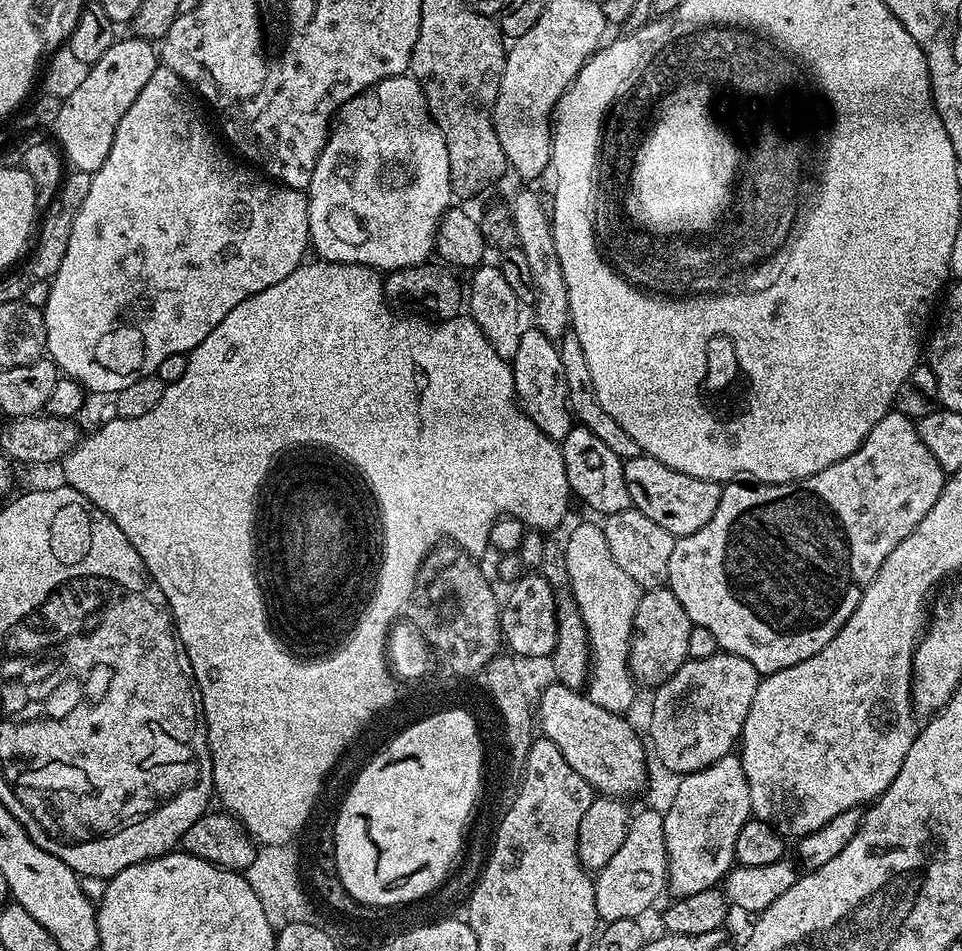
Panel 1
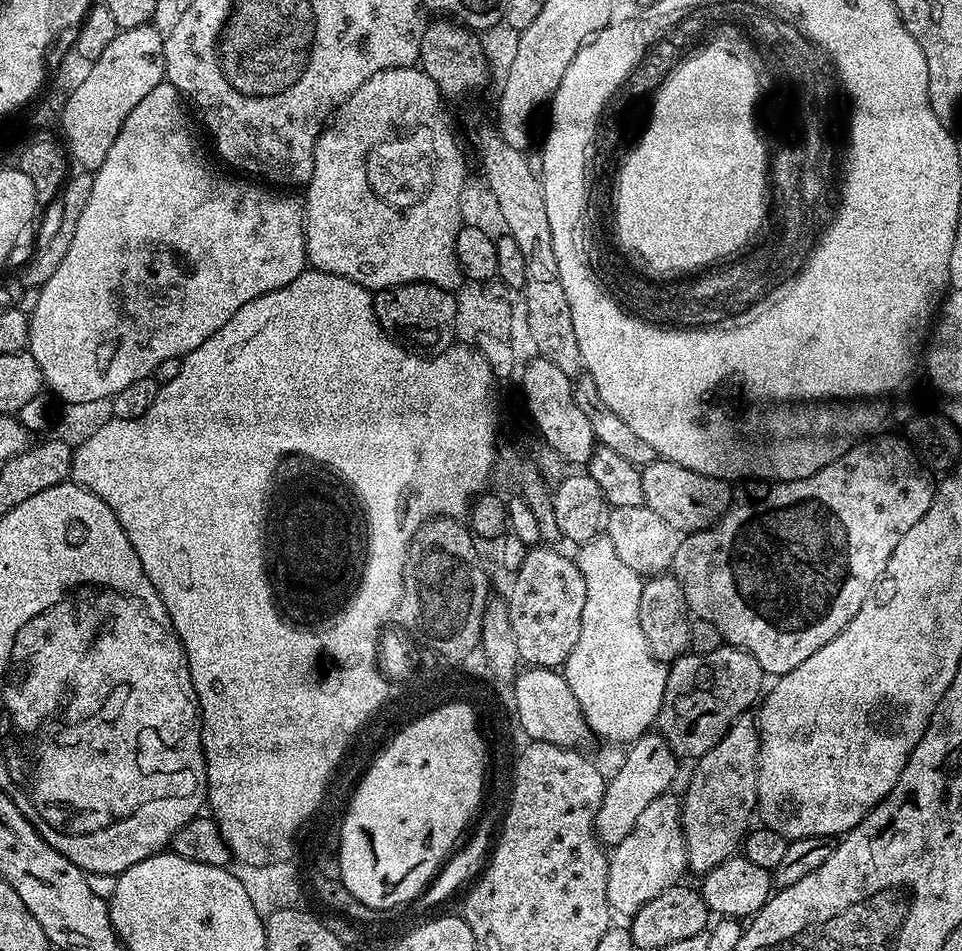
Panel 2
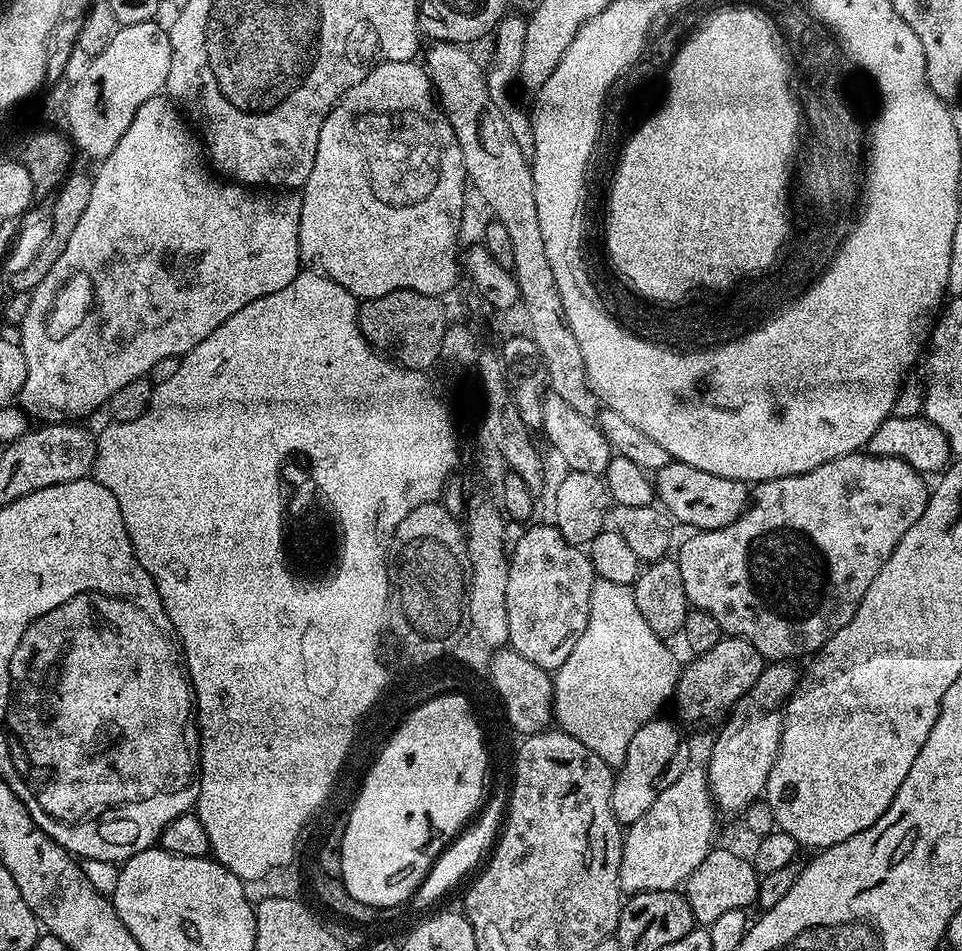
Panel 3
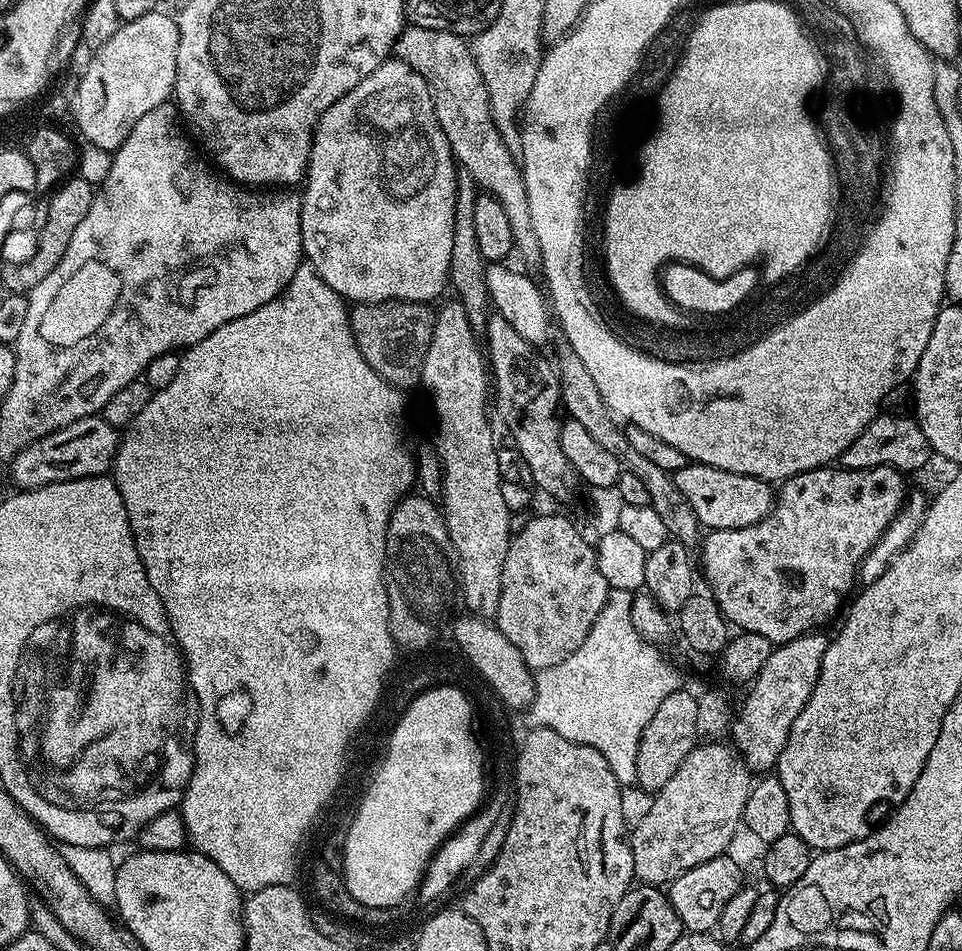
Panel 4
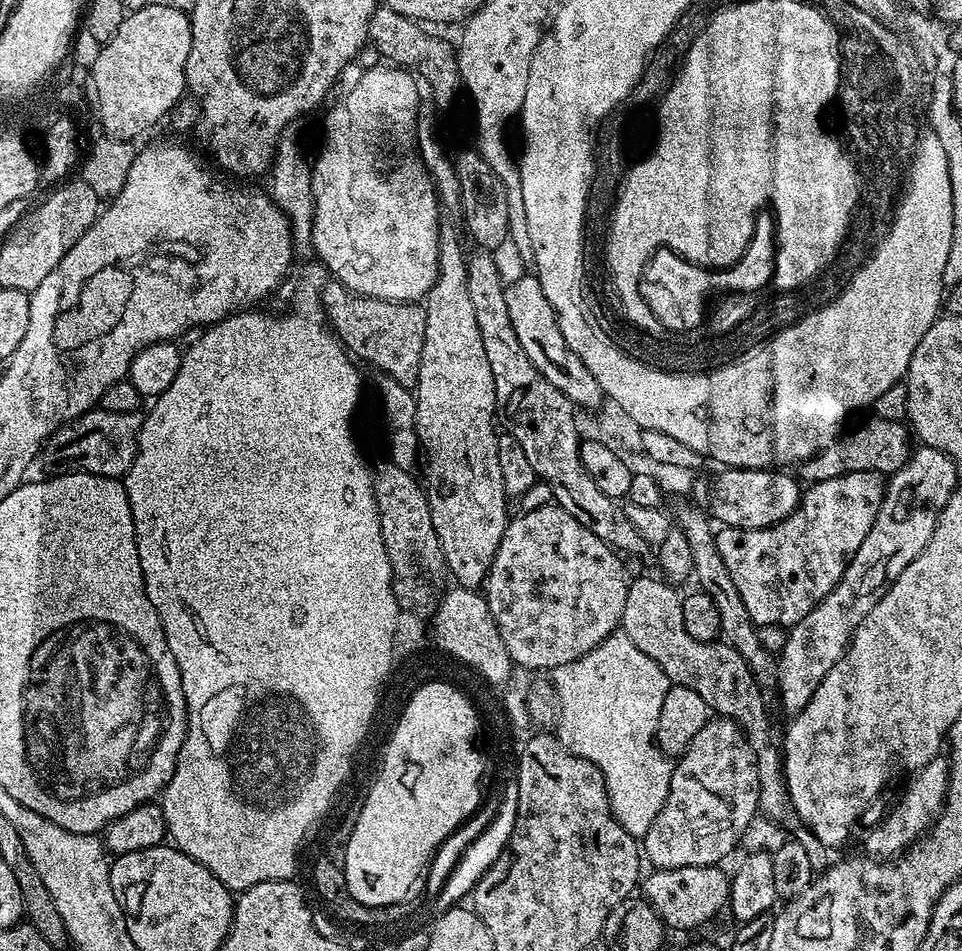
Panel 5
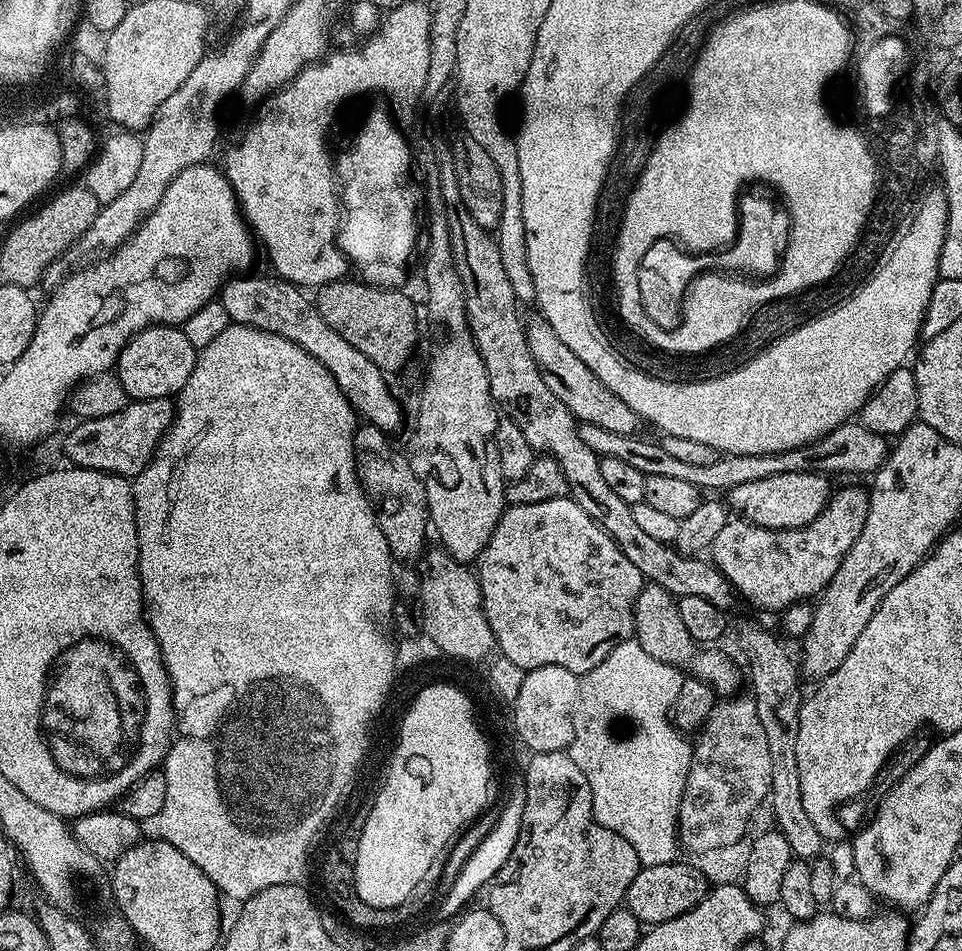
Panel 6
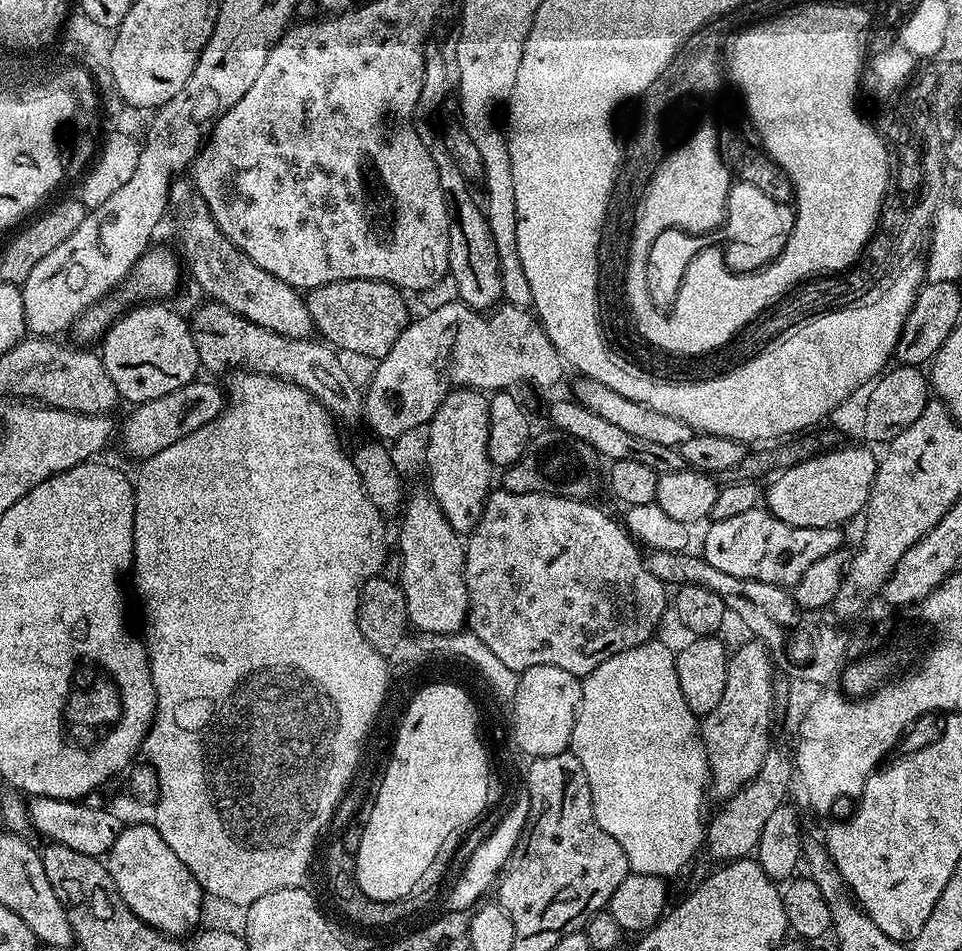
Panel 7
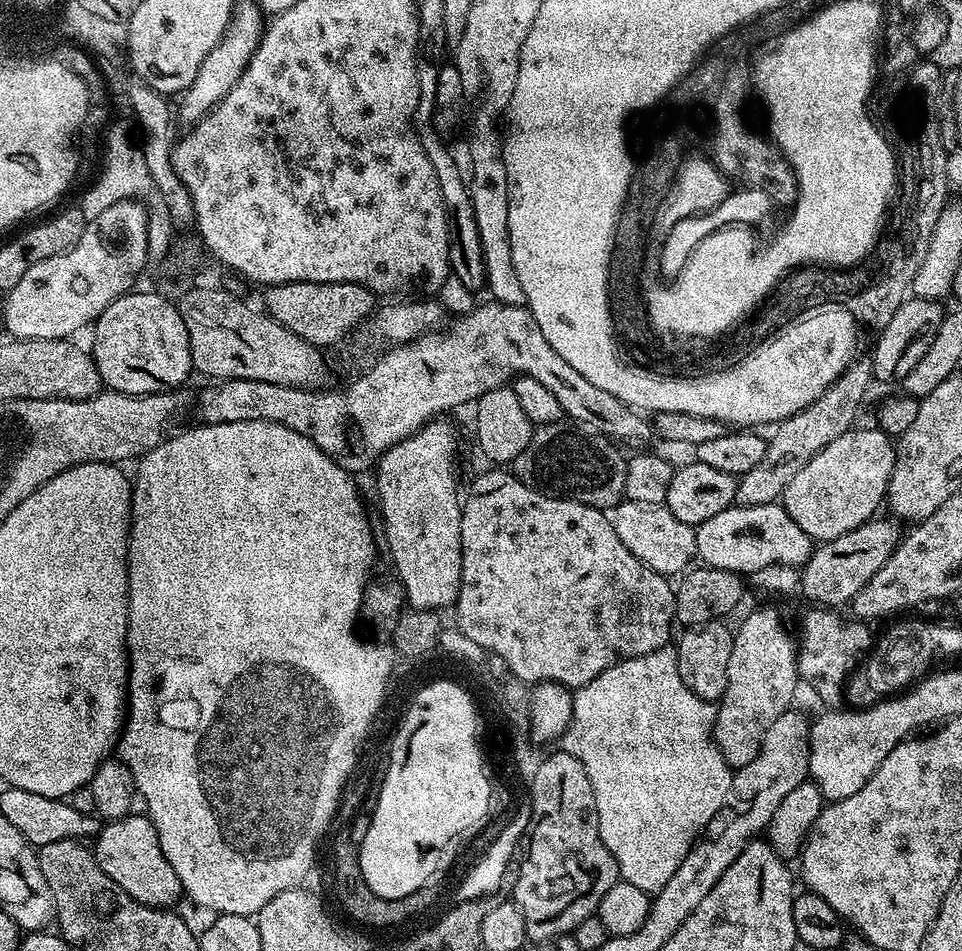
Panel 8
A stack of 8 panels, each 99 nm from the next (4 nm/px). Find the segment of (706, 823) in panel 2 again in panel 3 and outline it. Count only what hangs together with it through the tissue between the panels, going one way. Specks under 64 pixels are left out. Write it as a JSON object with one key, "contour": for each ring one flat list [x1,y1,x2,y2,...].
{"contour":[[792,662,765,663,754,686,750,686,750,690,746,690,744,697,727,713,724,729,712,744,712,753,706,763,708,791,712,794,712,803,728,818,735,817,735,812,744,814,749,805,765,795,782,738,786,705,798,683,796,666]]}

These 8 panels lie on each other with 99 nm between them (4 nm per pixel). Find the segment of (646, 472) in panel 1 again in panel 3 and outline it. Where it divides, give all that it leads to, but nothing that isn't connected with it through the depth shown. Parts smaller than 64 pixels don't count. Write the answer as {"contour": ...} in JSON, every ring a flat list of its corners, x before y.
{"contour":[[677,460,655,472,654,492,664,511,677,525,689,524,689,529,705,532,730,526,730,522,737,520,750,503,750,488,745,481,706,474,706,470,686,466]]}

